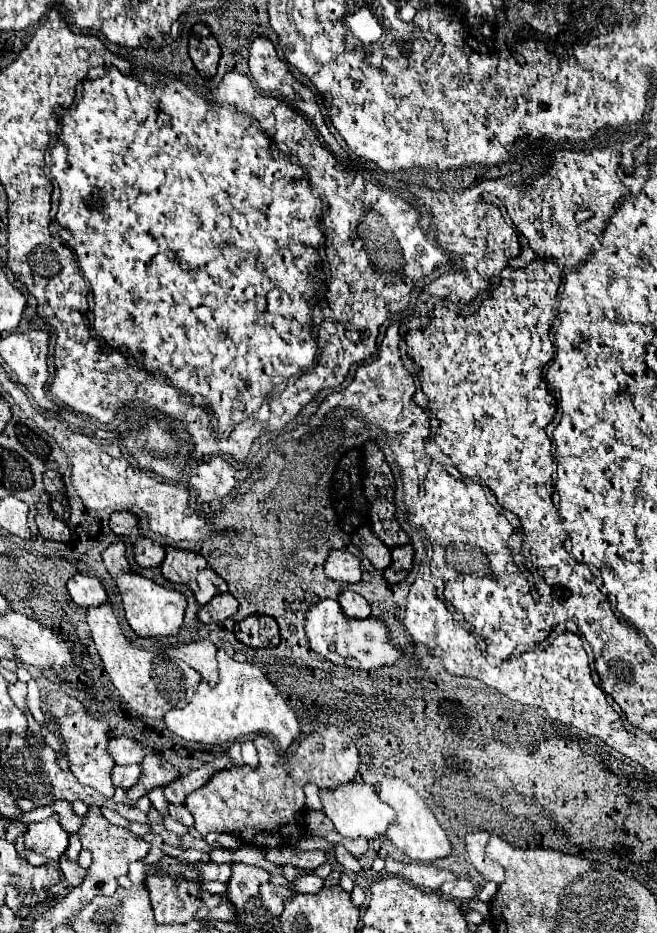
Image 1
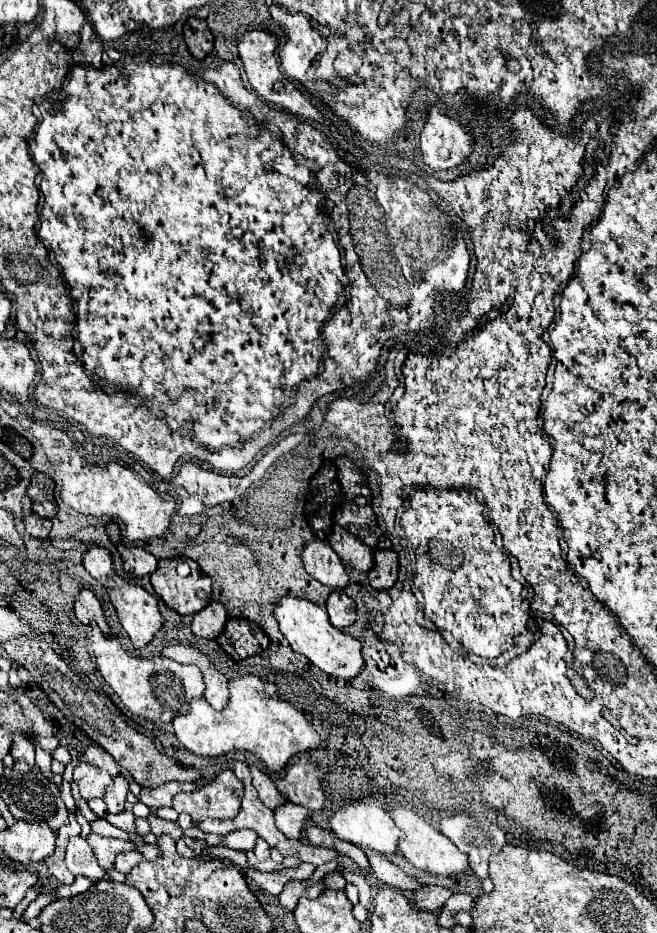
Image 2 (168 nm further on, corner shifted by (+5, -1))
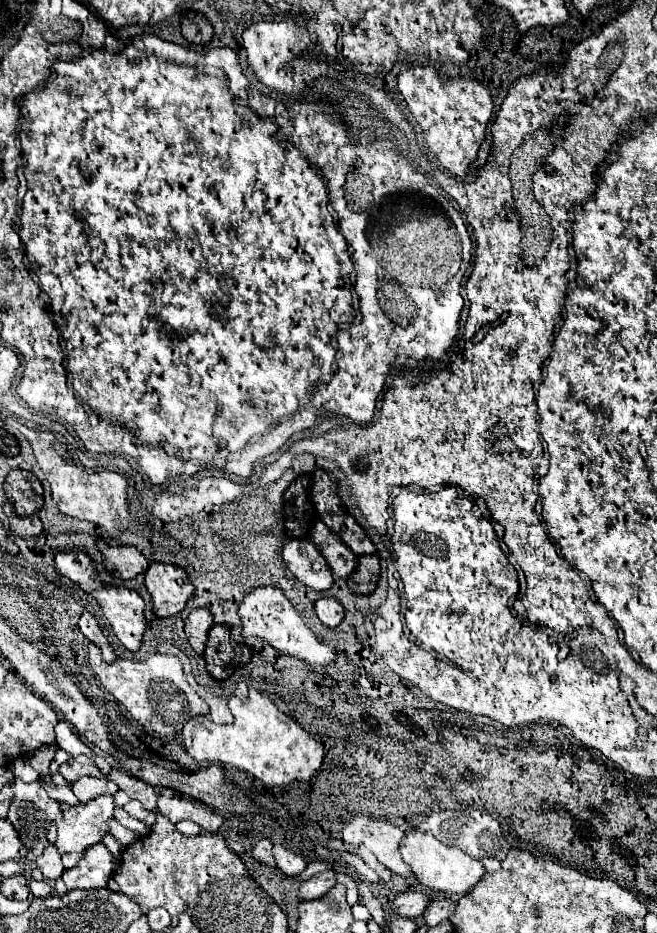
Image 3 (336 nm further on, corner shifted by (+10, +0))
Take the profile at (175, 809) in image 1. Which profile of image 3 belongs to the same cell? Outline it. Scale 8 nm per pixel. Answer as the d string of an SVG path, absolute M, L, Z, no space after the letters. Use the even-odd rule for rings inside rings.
M273 845L273 857L277 867L287 875L299 875L307 867L307 861L301 855L285 849L283 845Z

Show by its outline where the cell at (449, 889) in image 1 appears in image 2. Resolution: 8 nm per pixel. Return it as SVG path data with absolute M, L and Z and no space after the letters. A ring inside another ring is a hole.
M422 886L420 890L414 892L412 904L418 910L424 910L424 912L436 912L436 910L440 910L446 904L446 900L450 896L452 896L452 892L448 888L442 888L442 886Z

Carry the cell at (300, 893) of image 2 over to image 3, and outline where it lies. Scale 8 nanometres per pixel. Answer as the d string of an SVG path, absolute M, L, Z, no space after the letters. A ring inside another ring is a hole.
M323 871L323 873L317 873L313 877L309 877L307 881L303 881L299 885L299 891L297 891L297 897L301 901L307 901L307 899L319 899L323 897L331 887L335 885L335 871Z

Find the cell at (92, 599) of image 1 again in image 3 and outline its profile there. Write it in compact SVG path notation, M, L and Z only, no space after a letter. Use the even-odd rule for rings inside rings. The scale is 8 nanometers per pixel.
M83 611L81 619L79 619L79 629L81 629L81 633L83 633L89 641L93 641L93 643L103 651L103 659L105 659L107 663L111 663L111 661L115 659L113 647L109 645L109 641L105 639L105 635L103 635L101 629L99 629L95 617L93 617L89 611Z

